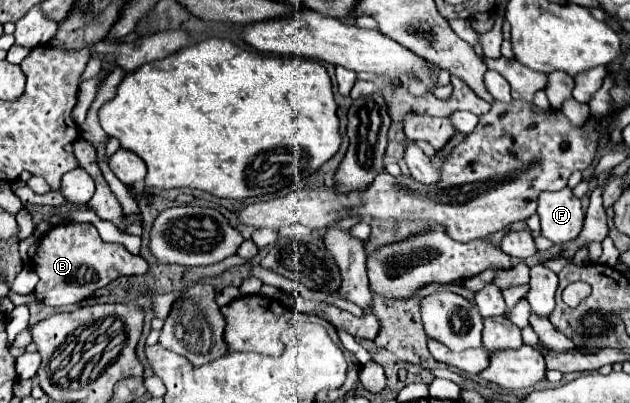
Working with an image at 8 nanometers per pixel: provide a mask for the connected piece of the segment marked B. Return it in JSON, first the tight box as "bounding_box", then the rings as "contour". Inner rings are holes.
{"bounding_box":[31,223,149,307],"contour":[[[69,223],[51,227],[41,239],[31,259],[33,271],[39,275],[35,295],[49,307],[67,307],[91,297],[97,289],[107,287],[119,277],[145,275],[149,263],[143,257],[131,255],[121,243],[107,243],[99,237],[91,223]]]}

